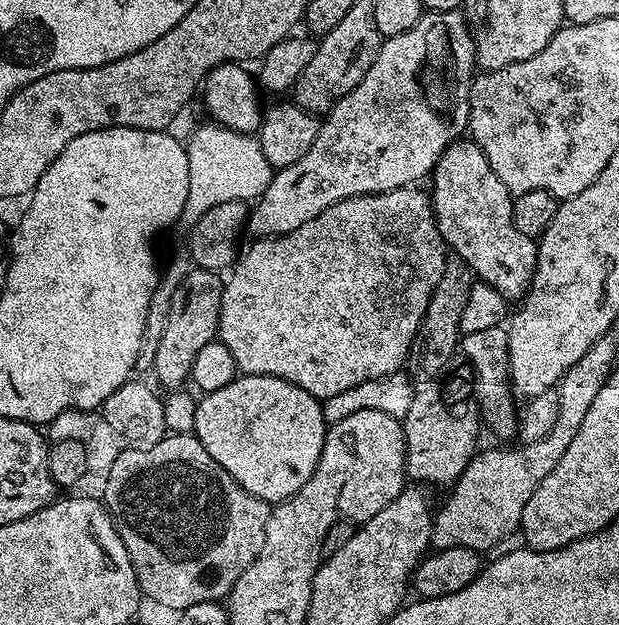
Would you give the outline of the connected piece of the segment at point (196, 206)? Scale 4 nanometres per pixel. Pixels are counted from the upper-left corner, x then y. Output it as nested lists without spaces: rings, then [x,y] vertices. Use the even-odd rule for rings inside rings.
[[[205,124],[191,135],[190,141],[185,142],[188,155],[188,199],[184,203],[184,211],[177,219],[177,224],[183,227],[195,225],[205,213],[212,211],[212,207],[220,207],[220,203],[253,202],[262,196],[275,175],[275,170],[270,168],[268,159],[264,159],[264,151],[260,147],[257,136],[237,133],[223,125]]]

